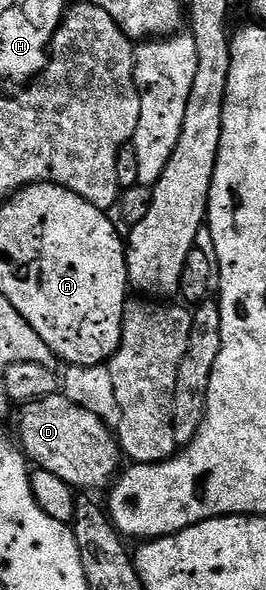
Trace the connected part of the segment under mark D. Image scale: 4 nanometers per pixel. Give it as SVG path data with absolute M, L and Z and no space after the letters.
M59 392L44 400L27 402L19 410L22 411L16 414L16 438L37 469L60 476L60 480L78 492L105 491L117 479L124 462L122 448L115 431L98 416L92 416L88 408L72 404L72 400Z

